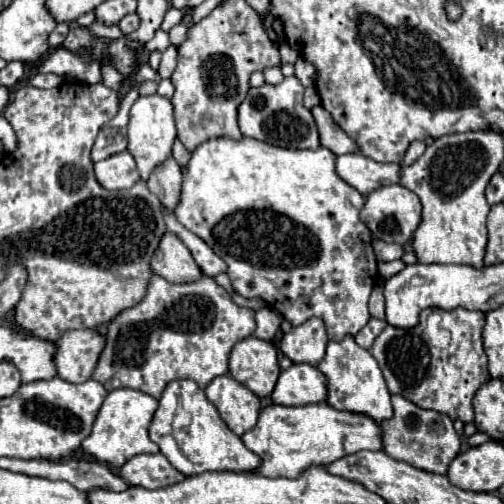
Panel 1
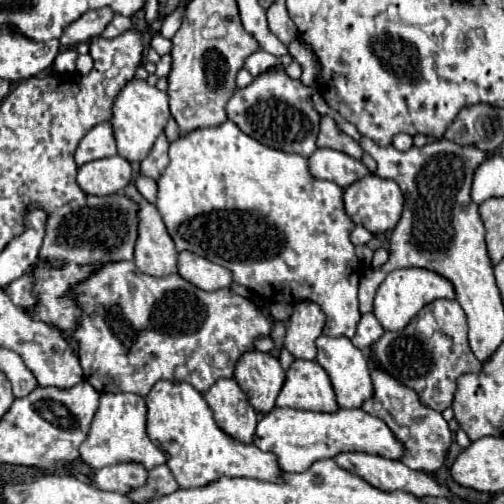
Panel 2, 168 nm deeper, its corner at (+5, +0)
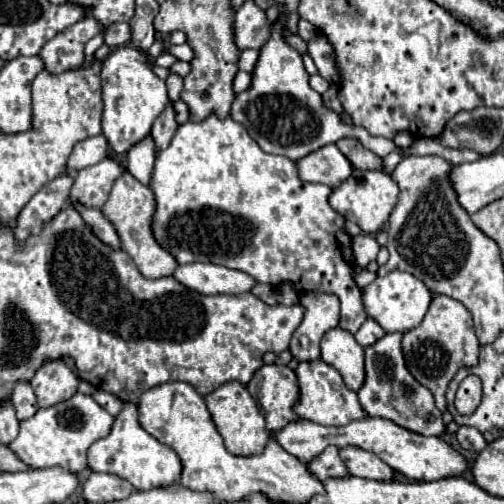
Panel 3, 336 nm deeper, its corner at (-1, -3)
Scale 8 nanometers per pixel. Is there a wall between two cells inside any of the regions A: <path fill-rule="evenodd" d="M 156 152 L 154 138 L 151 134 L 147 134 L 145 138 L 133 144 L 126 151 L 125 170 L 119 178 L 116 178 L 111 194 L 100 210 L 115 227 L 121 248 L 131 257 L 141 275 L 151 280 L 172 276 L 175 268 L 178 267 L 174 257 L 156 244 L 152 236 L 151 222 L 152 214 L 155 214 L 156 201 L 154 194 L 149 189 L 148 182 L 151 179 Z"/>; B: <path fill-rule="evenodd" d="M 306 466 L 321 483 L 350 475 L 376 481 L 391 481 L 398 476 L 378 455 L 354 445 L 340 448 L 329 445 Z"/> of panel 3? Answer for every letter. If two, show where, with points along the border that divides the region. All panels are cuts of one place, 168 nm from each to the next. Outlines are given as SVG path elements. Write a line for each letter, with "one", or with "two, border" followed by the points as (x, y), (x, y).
A: two, border (125, 169), (136, 178), (147, 185)
B: two, border (338, 448), (338, 456), (350, 474)

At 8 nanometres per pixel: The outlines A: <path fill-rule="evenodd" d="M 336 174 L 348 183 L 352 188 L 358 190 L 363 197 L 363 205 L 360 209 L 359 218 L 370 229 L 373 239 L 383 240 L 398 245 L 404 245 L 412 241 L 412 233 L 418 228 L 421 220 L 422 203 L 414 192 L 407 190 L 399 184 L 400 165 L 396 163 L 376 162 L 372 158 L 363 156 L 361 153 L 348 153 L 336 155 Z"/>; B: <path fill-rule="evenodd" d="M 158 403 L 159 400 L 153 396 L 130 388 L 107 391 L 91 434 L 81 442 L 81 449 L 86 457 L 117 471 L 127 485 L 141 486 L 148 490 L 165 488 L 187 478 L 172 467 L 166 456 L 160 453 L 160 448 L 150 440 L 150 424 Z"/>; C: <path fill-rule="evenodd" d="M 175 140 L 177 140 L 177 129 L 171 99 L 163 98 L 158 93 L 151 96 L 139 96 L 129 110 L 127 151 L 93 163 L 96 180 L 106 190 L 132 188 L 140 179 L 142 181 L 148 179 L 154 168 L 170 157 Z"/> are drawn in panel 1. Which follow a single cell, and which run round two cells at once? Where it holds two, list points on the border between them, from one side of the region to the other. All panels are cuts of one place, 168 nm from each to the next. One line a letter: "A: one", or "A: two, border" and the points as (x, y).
A: two, border (398, 183), (382, 185), (363, 197)
B: two, border (159, 453), (138, 453), (130, 457), (117, 471)
C: two, border (127, 151), (135, 161), (141, 178)

